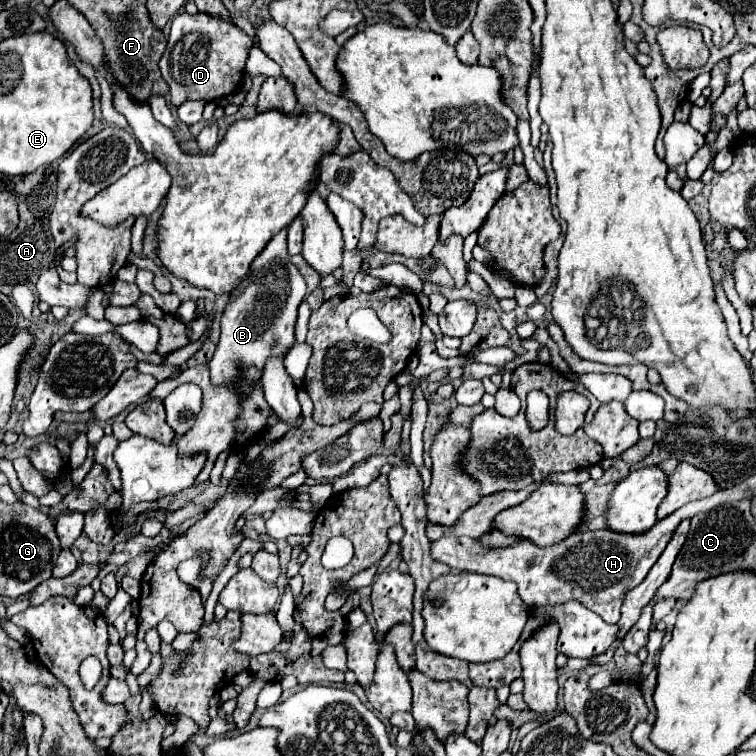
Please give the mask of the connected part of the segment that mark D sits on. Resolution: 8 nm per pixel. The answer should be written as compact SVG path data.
M175 14L169 28L167 48L159 62L161 74L169 84L169 102L177 108L185 100L221 100L235 94L245 78L245 62L255 40L231 22L211 14Z

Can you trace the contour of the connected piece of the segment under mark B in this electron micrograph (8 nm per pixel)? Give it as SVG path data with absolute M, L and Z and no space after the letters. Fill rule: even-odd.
M283 228L251 264L251 276L243 280L243 288L229 296L221 318L221 340L209 364L211 382L241 382L241 366L263 368L275 352L287 354L295 342L297 308L305 290L305 280L287 254L287 228Z

